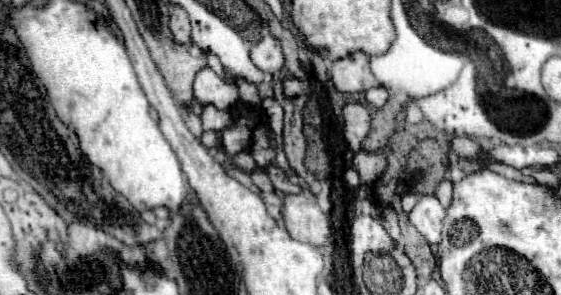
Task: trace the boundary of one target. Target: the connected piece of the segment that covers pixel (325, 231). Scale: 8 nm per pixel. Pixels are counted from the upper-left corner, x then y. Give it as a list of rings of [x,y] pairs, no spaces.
[[[310,191],[298,195],[284,195],[282,217],[286,231],[304,243],[324,247],[330,243],[330,221],[318,209]]]

